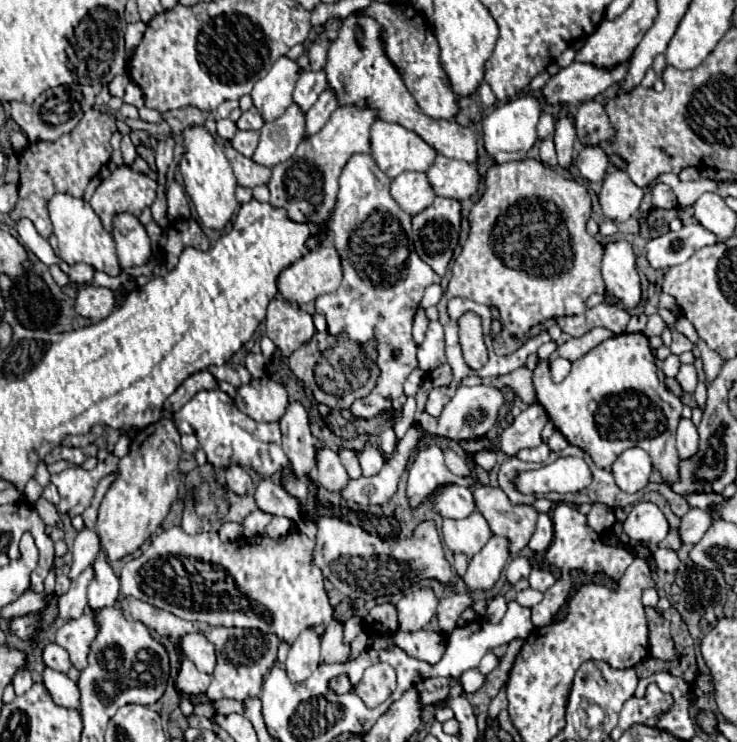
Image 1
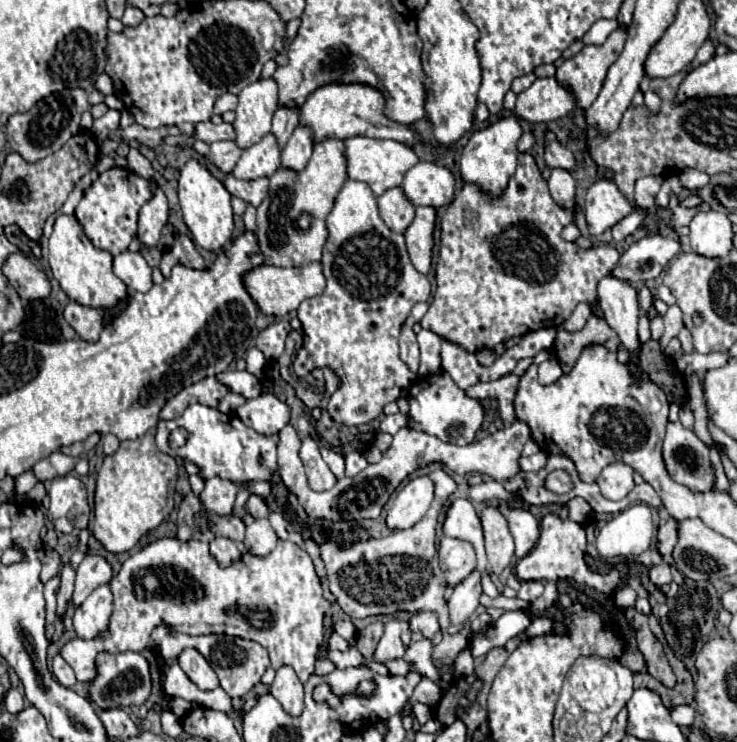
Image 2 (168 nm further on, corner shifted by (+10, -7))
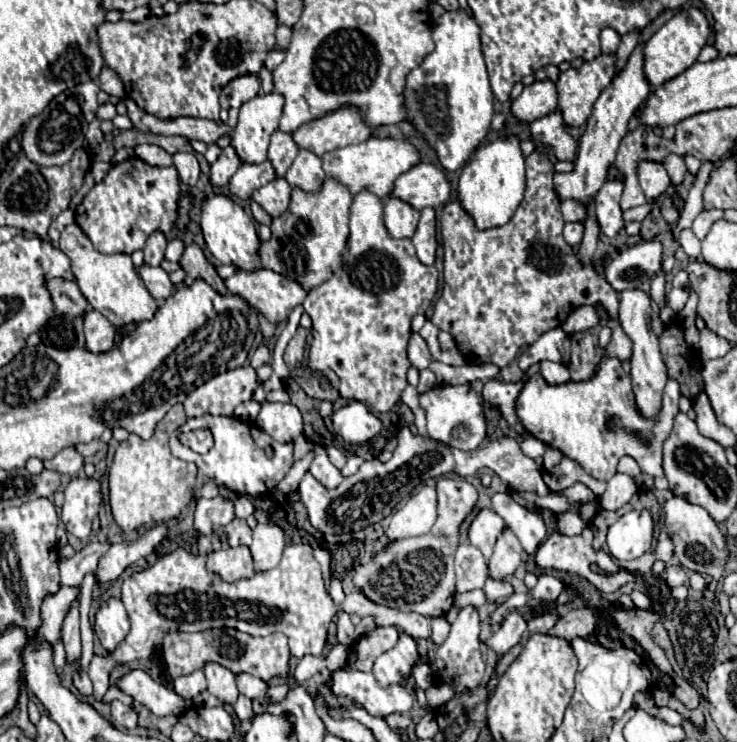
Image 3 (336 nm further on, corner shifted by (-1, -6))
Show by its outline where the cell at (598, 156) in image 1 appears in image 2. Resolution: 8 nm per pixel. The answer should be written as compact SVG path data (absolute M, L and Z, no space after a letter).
M545 132L545 162L549 168L565 168L573 170L577 166L573 154L559 144L557 136L553 132Z

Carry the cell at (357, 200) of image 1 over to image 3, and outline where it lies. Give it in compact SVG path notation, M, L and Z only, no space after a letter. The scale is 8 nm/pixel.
M360 191L354 199L352 199L352 207L350 207L350 237L348 237L348 243L346 243L346 249L344 249L344 255L342 255L342 267L340 271L336 271L332 275L332 279L328 279L326 283L322 283L320 287L312 289L308 293L308 297L304 299L302 307L304 311L310 315L312 319L312 345L310 345L310 355L308 355L308 369L312 371L324 371L324 367L332 369L340 381L342 381L342 389L340 389L340 397L344 397L346 401L360 401L364 405L368 405L372 409L372 413L380 415L380 413L388 413L398 401L400 401L400 395L402 391L406 389L406 371L410 369L410 361L406 357L406 345L408 345L408 339L412 335L412 329L410 329L410 321L412 317L420 315L420 313L426 313L432 305L432 299L436 297L436 291L438 291L438 271L436 267L426 267L418 261L416 257L416 251L414 251L414 245L410 239L394 239L390 237L386 225L384 225L384 201L376 195L372 195L370 191Z

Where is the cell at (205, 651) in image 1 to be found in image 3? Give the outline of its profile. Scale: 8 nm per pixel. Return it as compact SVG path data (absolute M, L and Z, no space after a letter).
M206 663L204 675L208 679L208 691L224 703L236 703L238 689L236 689L236 675L218 663Z

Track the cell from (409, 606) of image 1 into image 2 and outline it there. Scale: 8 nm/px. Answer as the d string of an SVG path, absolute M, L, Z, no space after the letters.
M393 618L393 620L389 620L389 622L385 624L385 634L383 634L383 638L379 640L379 646L377 646L375 654L373 654L373 660L383 664L383 662L387 662L387 660L403 658L409 642L411 642L409 624Z

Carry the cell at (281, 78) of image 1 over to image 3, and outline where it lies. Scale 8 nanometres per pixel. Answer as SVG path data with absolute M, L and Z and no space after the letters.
M280 93L256 95L240 107L232 145L244 163L262 163L268 153L270 135L278 129L284 97Z

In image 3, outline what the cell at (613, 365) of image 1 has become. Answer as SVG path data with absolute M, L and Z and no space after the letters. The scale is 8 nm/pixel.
M604 355L596 373L588 381L550 385L540 373L532 375L524 383L524 389L516 401L516 413L528 433L578 461L594 479L608 481L614 475L620 457L630 455L640 465L642 473L654 479L656 489L668 489L662 469L662 445L672 431L674 417L678 413L678 399L680 387L674 379L670 379L664 387L660 413L652 419L644 417L634 401L630 375L622 369L616 357Z

